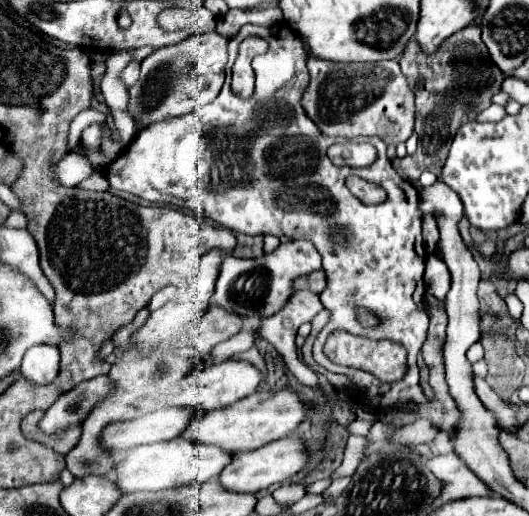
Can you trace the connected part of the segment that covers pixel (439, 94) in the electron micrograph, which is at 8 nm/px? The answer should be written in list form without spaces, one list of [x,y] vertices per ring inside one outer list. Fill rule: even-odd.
[[[468,25],[456,31],[452,37],[444,39],[432,55],[424,53],[420,43],[412,39],[402,53],[400,67],[416,95],[418,151],[410,159],[420,161],[420,171],[428,169],[440,175],[440,167],[444,167],[458,127],[474,121],[480,111],[492,105],[492,97],[502,87],[504,73],[492,63],[488,49],[480,39],[478,25]]]

